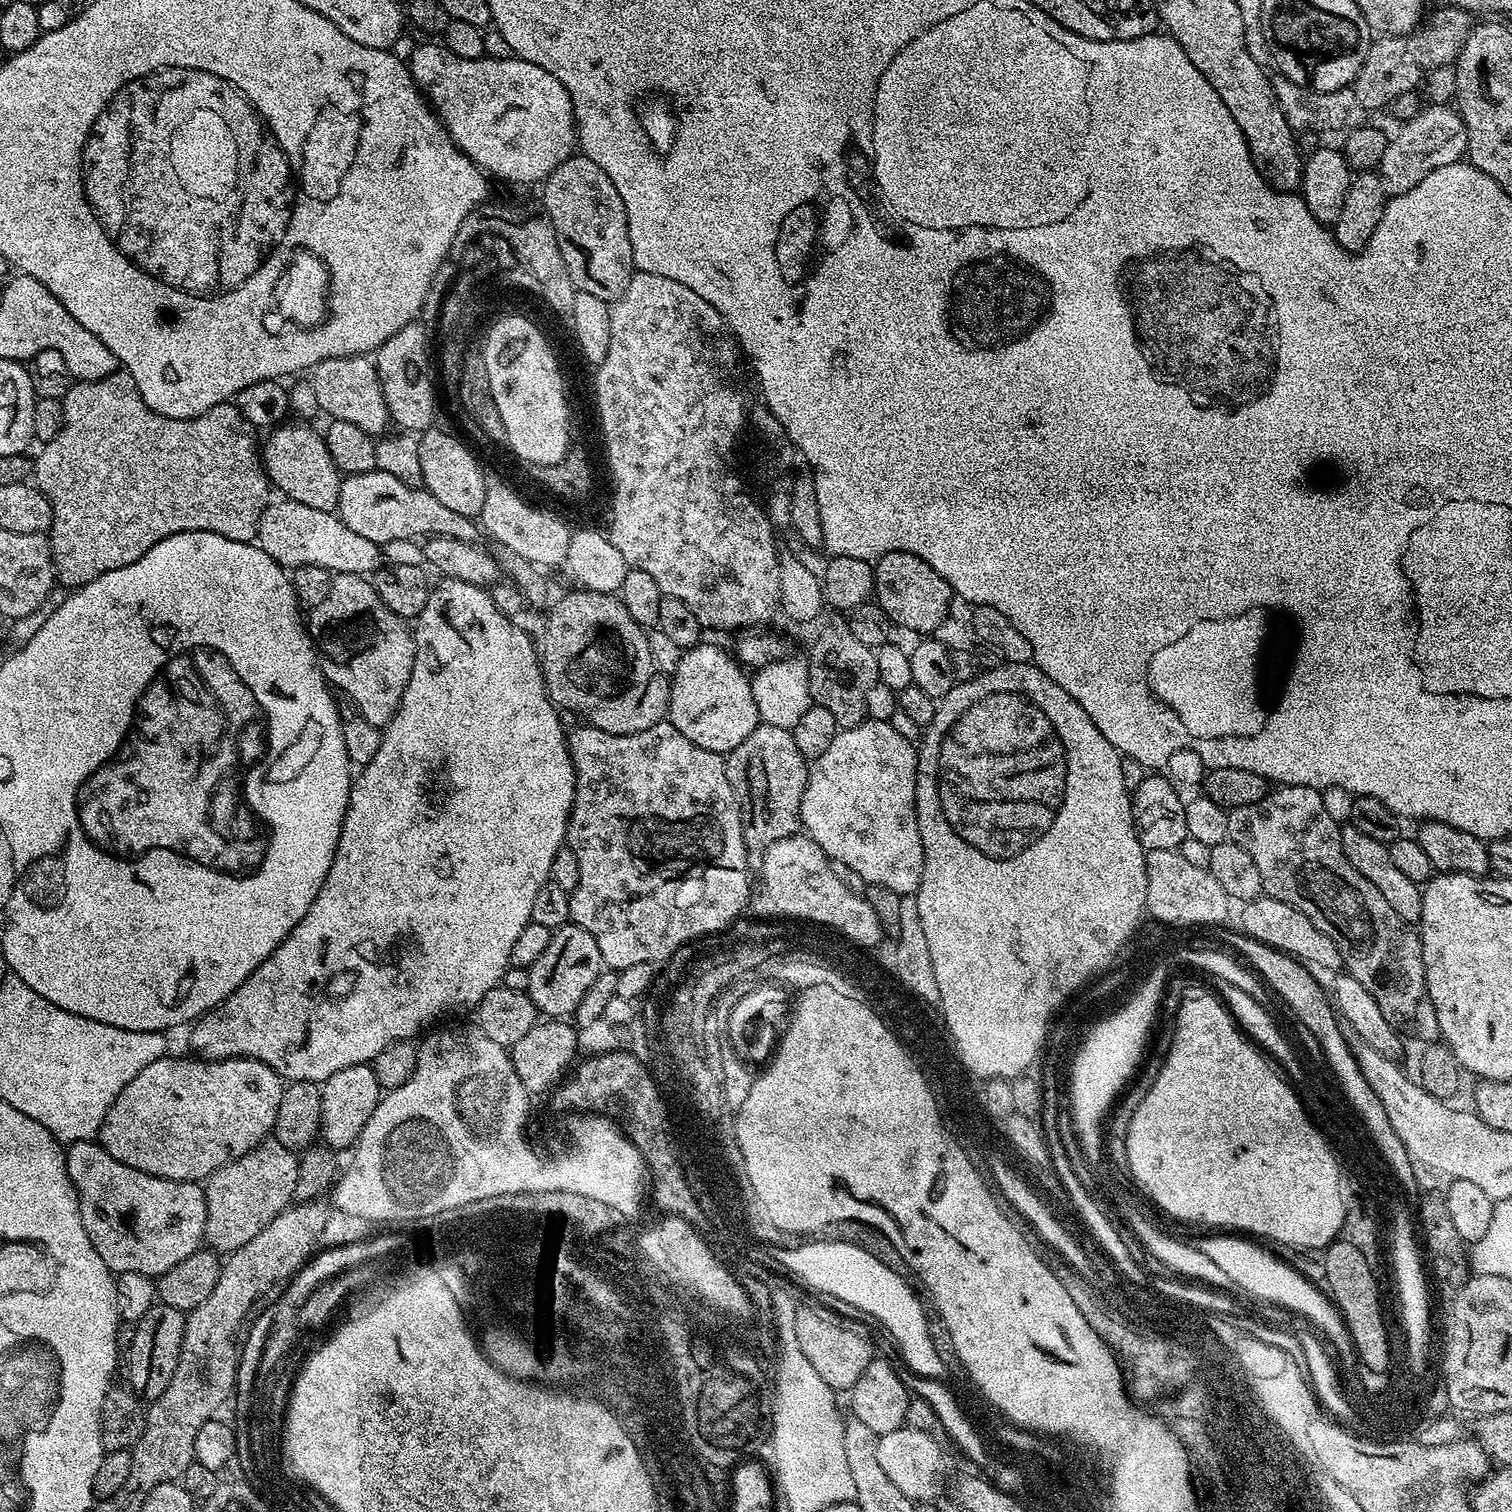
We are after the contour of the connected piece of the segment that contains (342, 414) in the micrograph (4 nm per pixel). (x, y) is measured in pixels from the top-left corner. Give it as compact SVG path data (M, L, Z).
M371 355L322 360L311 369L310 376L312 376L312 396L328 418L354 422L358 430L366 430L366 434L374 438L379 438L389 431L390 417L386 398L382 394L382 386L376 373L376 362Z

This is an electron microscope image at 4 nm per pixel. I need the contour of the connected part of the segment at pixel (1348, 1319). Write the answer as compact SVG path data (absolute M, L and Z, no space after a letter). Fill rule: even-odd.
M1340 1244L1336 1248L1325 1248L1325 1252L1326 1282L1328 1283L1326 1292L1352 1336L1356 1360L1361 1365L1372 1364L1372 1368L1384 1368L1384 1360L1388 1360L1388 1348L1385 1347L1384 1330L1380 1325L1378 1278L1370 1265L1364 1264L1364 1256L1360 1256L1356 1248L1348 1248L1348 1244Z

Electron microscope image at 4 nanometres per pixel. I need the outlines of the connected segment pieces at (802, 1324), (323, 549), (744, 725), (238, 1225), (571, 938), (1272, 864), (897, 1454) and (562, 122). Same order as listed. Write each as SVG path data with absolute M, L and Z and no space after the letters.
M803 1304L796 1310L794 1330L798 1338L798 1346L802 1346L802 1354L810 1358L814 1370L834 1390L850 1390L862 1378L862 1370L870 1366L870 1362L877 1355L872 1345L872 1336L864 1324L827 1308L824 1304Z
M280 498L269 503L260 519L258 543L274 562L278 562L286 570L298 566L322 566L328 572L375 573L382 564L381 545L370 542L370 538L362 538L362 534L354 534L350 526L340 521L339 515L322 510L314 510L311 506L302 506L302 502L294 502Z
M701 642L685 651L678 670L670 677L667 723L686 734L694 746L727 754L733 752L761 721L754 702L754 690L749 673L731 651L716 644Z
M265 1138L254 1150L242 1154L242 1158L230 1161L226 1166L214 1170L214 1174L208 1177L203 1185L204 1197L206 1198L206 1226L204 1227L204 1238L207 1247L217 1254L231 1254L237 1252L254 1234L266 1230L278 1214L293 1203L298 1186L298 1170L300 1161L297 1153L290 1151L282 1142L275 1138Z
M569 922L553 931L550 946L546 946L546 951L538 957L538 962L534 962L528 969L528 996L545 1017L571 1017L582 998L586 998L586 990L594 986L604 967L598 942L594 942L590 930L582 930L582 926Z
M1301 784L1277 787L1258 802L1250 806L1238 806L1227 813L1227 839L1242 846L1242 850L1254 858L1267 895L1294 906L1294 910L1302 910L1302 914L1306 914L1306 918L1310 918L1310 922L1314 922L1314 926L1318 926L1318 930L1322 930L1322 934L1326 934L1326 938L1338 946L1347 975L1358 978L1358 982L1370 990L1370 998L1378 1002L1382 1018L1386 1018L1386 1022L1390 1022L1390 1026L1401 1037L1409 1036L1421 1042L1439 1041L1438 1014L1434 1014L1426 986L1420 933L1413 925L1398 918L1398 913L1387 904L1386 898L1382 898L1382 893L1366 882L1366 878L1362 878L1354 866L1350 866L1342 850L1341 825L1336 824L1331 810L1324 805L1320 796L1323 796L1321 789Z
M910 1427L899 1428L879 1437L876 1445L878 1463L902 1494L914 1502L930 1502L936 1494L954 1460L933 1433L914 1430Z
M443 43L420 44L412 52L410 59L412 69L412 78L416 82L417 88L424 93L427 101L432 106L433 112L439 116L440 121L444 123L445 130L450 134L450 138L470 159L480 167L489 177L497 176L500 180L509 180L512 184L536 184L548 179L548 175L554 171L562 162L566 162L569 156L573 155L578 148L578 137L576 135L576 108L570 102L570 94L550 70L542 70L542 66L534 66L534 62L526 62L515 56L510 58L494 58L493 56L480 56L476 60L470 58L458 58L449 48L445 48Z

